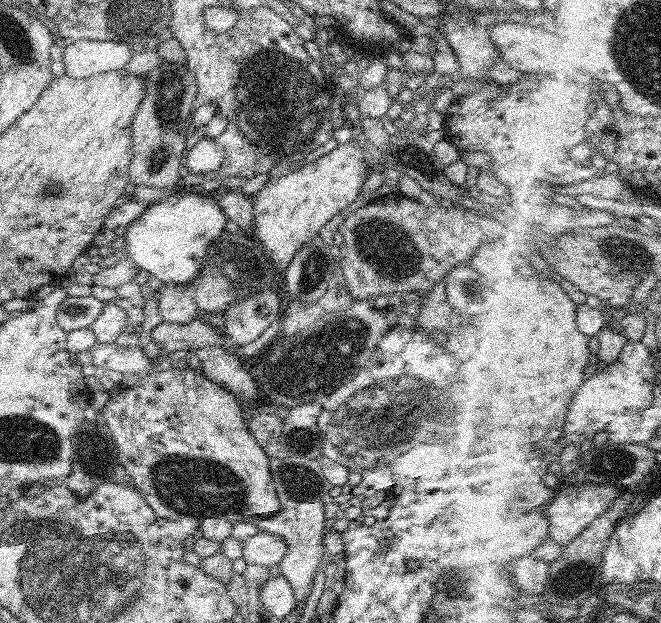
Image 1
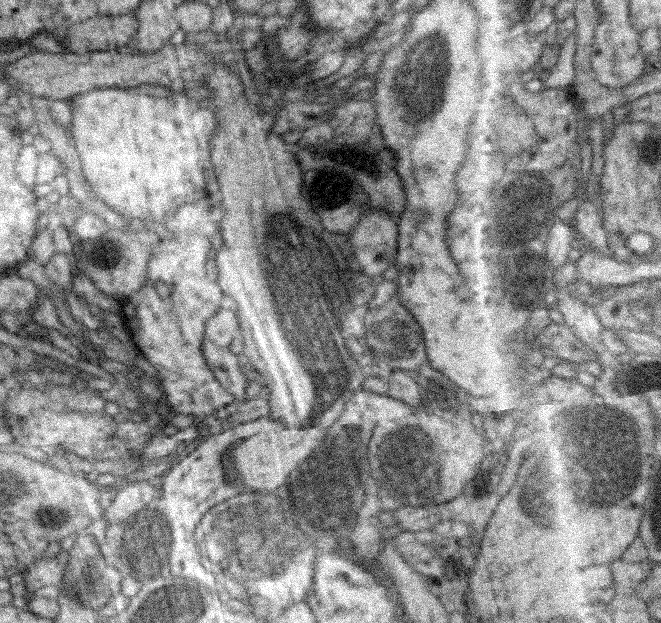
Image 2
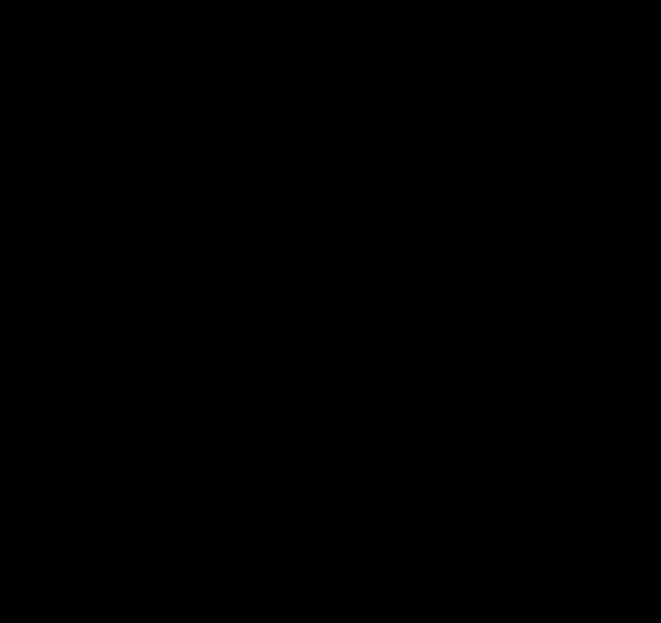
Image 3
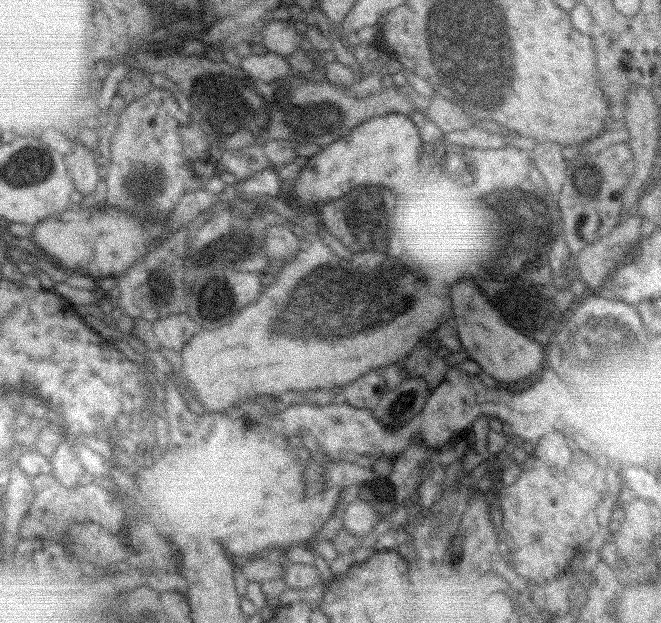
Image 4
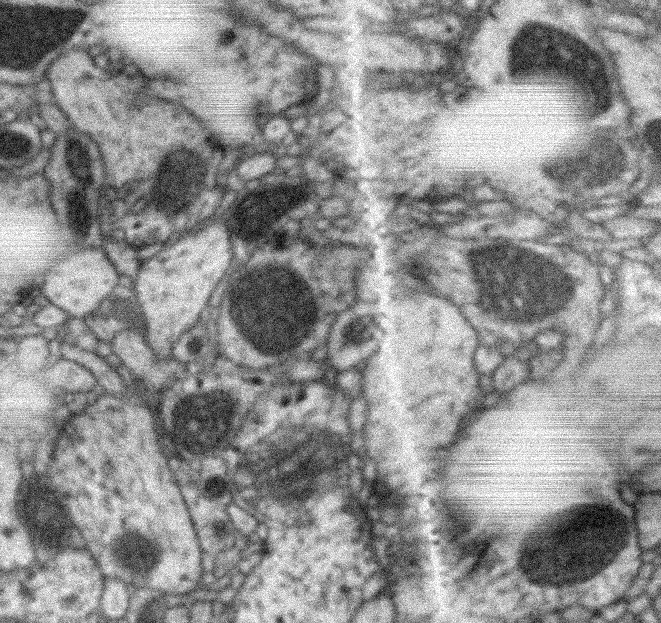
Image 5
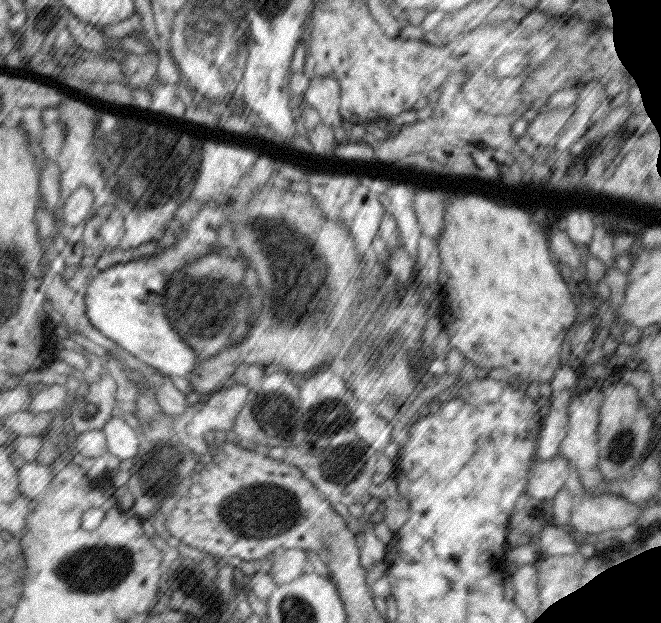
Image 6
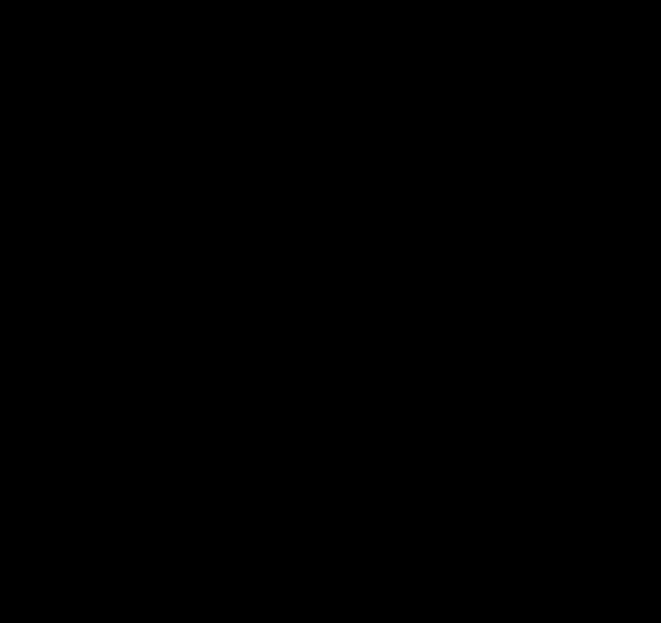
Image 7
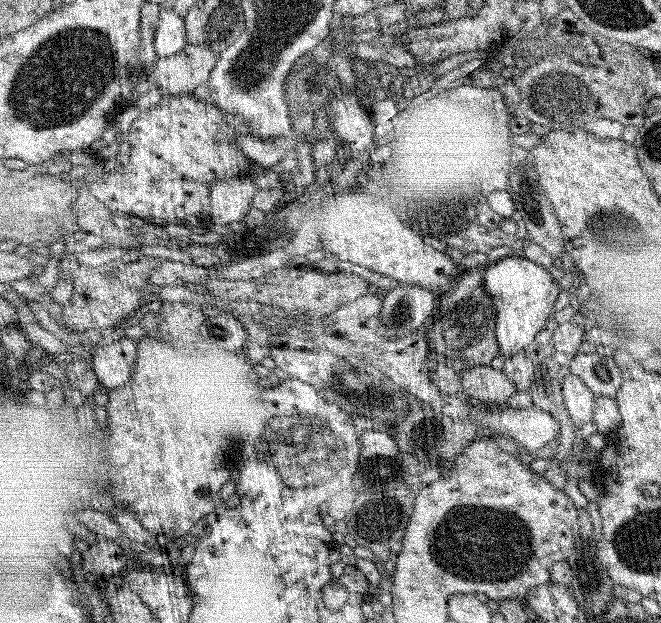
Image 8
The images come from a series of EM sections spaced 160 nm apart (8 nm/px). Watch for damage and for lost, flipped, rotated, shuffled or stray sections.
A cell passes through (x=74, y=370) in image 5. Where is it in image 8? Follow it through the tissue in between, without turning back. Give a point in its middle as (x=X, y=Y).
(x=485, y=383)

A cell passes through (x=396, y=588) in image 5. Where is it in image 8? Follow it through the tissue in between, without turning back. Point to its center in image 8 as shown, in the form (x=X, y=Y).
(x=168, y=596)

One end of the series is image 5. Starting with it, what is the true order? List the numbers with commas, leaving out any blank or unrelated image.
5, 1, 8, 6, 4, 2

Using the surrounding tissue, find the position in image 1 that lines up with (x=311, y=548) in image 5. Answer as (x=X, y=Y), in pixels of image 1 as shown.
(x=447, y=483)

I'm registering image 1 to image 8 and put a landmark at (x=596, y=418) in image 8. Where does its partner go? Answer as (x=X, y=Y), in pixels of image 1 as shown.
(x=88, y=349)

